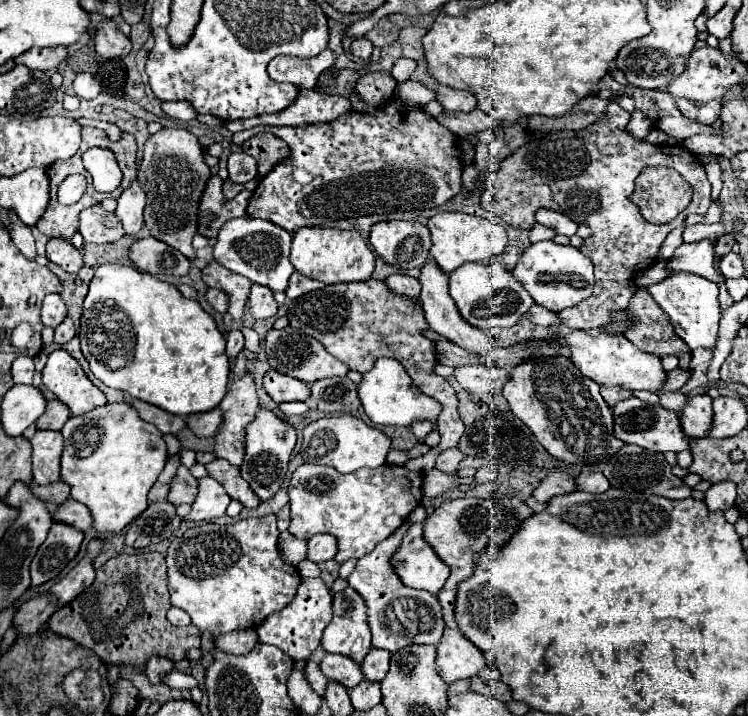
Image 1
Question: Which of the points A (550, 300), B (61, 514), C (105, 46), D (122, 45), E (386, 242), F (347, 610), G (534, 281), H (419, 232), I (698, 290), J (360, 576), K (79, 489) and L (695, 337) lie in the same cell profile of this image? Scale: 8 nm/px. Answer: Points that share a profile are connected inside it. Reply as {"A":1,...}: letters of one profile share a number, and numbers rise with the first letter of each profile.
{"A":1,"B":2,"C":3,"D":3,"E":4,"F":5,"G":1,"H":4,"I":6,"J":7,"K":8,"L":6}

